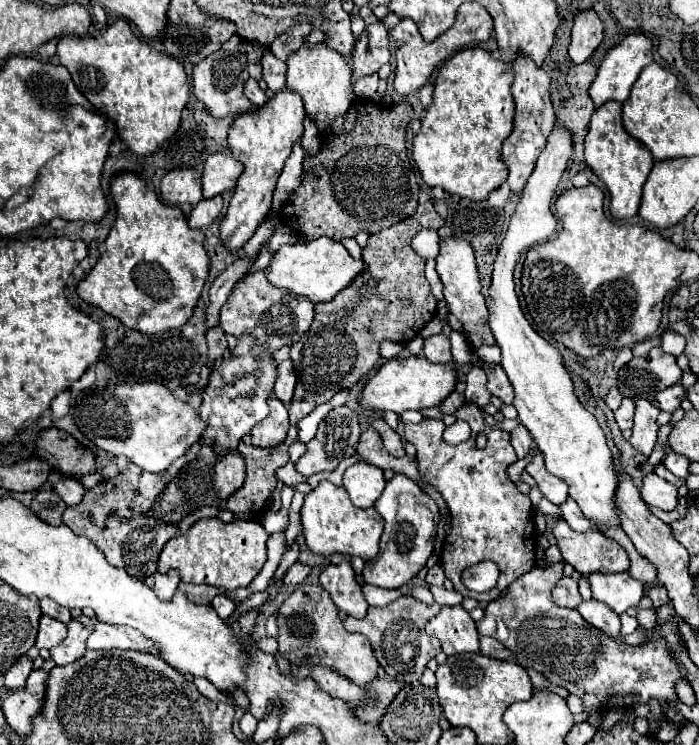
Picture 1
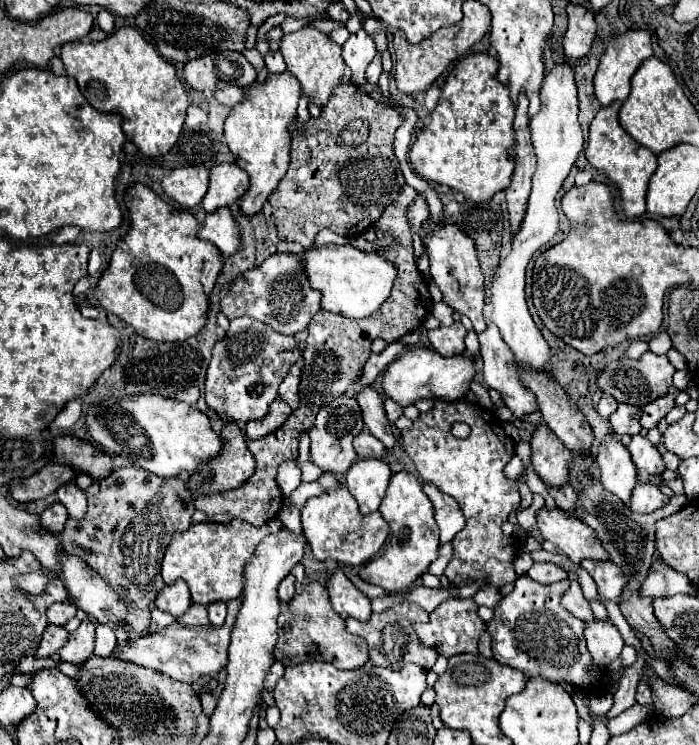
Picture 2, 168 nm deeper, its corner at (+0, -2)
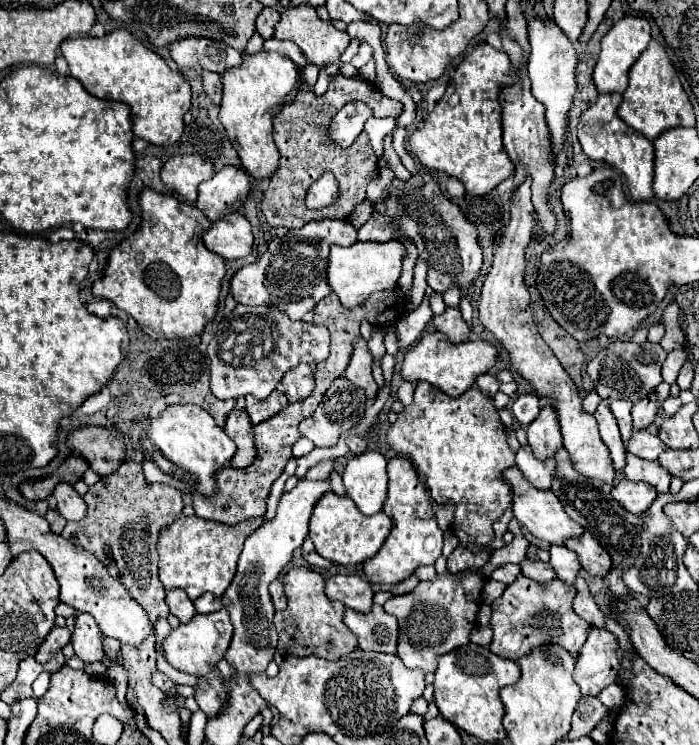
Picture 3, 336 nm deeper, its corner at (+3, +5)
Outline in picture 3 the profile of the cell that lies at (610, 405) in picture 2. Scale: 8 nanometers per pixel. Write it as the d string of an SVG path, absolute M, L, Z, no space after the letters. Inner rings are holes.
M592 390L590 394L586 394L584 396L584 402L582 402L582 406L584 406L584 410L588 412L588 414L594 414L596 412L596 408L598 408L598 404L600 404L600 396L598 396L598 392L596 390Z

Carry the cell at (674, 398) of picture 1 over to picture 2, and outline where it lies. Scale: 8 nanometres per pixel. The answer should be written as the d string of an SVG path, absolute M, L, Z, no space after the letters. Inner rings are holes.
M667 393L667 395L655 399L653 403L645 405L645 407L641 409L641 419L639 419L641 427L643 427L643 429L657 427L657 423L659 423L673 407L675 407L675 395L673 395L673 393Z

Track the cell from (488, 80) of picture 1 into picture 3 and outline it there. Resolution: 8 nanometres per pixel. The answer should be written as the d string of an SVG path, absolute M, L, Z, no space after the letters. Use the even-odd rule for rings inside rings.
M486 42L478 44L456 68L444 98L428 114L424 126L408 138L410 154L432 172L458 178L468 194L490 194L502 180L514 174L514 162L502 144L502 106L498 102L502 84L510 84L512 76L514 70L506 52Z

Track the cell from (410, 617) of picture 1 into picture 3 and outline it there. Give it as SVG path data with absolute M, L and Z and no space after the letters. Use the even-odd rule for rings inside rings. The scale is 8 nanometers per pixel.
M372 606L368 614L354 610L344 612L344 622L358 636L358 646L372 652L396 654L398 646L398 622L386 614L382 606Z

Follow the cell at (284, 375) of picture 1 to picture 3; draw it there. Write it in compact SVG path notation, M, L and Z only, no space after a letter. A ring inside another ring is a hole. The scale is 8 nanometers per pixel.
M298 364L290 368L282 378L282 392L286 394L288 402L300 402L310 396L314 390L314 376L310 364Z

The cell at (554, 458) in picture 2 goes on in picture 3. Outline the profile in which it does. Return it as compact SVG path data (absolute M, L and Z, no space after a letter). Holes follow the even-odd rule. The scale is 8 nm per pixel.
M546 406L540 410L538 418L526 428L528 444L536 458L554 458L556 452L562 448L562 434L560 424L554 416L554 408Z

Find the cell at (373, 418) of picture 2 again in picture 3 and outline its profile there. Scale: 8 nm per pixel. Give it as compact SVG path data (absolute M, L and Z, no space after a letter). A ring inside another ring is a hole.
M364 338L354 342L354 352L352 352L350 364L346 368L346 378L354 386L360 386L370 402L376 400L378 386L376 386L376 382L372 378L372 356L370 356L370 350L366 348L366 340Z

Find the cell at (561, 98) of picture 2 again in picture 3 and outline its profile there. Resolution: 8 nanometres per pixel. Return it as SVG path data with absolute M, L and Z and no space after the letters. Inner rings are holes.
M530 20L528 22L528 40L530 40L530 58L528 58L528 78L532 82L532 94L538 102L546 106L546 124L550 130L550 144L554 158L564 148L566 128L568 128L568 112L572 108L576 88L576 64L578 54L572 46L572 42L566 38L566 34L554 24L546 20Z

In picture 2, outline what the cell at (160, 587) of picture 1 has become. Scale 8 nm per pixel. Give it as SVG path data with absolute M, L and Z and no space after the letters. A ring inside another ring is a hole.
M177 581L175 585L165 587L161 595L157 595L155 605L157 609L171 613L173 617L181 617L191 605L191 597L189 597L189 589L185 587L185 581Z

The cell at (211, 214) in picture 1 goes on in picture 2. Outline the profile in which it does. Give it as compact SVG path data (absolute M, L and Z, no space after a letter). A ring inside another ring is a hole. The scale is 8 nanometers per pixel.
M221 207L219 211L205 217L203 229L197 235L203 241L213 243L225 257L231 257L239 251L241 243L241 227L233 219L229 207Z

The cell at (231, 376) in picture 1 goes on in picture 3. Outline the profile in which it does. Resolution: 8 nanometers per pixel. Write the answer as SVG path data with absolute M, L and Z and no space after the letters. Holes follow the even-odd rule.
M238 304L234 312L218 324L214 338L208 344L210 364L210 390L218 400L236 400L252 394L266 400L276 388L288 368L300 362L322 362L328 356L330 334L322 326L292 322L282 316L278 308L270 306L244 306Z

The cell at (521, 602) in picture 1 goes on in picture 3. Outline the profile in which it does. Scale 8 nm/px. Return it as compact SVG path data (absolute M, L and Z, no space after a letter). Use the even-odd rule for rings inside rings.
M520 574L512 584L506 586L504 594L492 602L492 614L498 618L498 624L494 628L490 652L518 662L522 656L530 654L542 644L558 644L576 658L586 642L590 624L586 624L586 620L572 610L574 594L574 584L566 584L560 578L554 578L550 584L538 584Z

